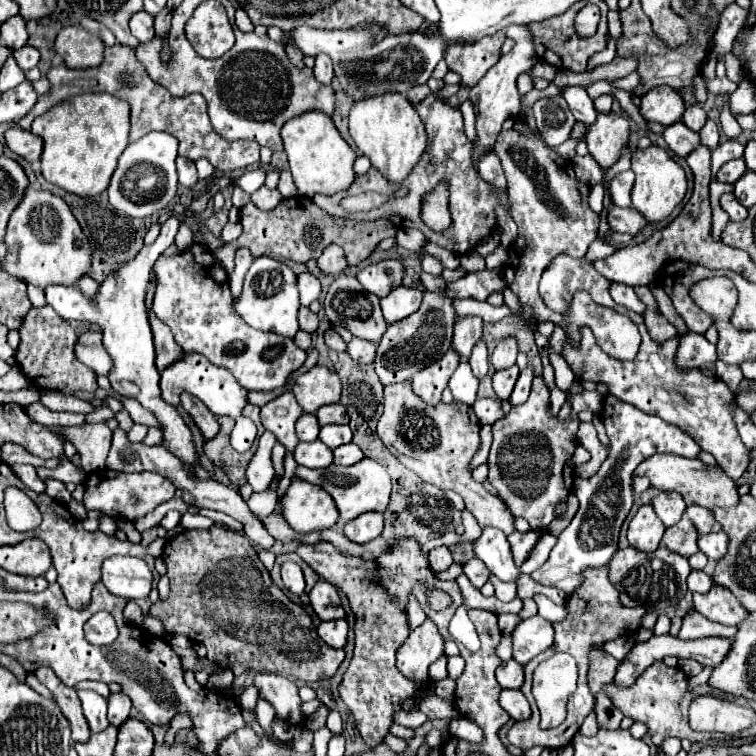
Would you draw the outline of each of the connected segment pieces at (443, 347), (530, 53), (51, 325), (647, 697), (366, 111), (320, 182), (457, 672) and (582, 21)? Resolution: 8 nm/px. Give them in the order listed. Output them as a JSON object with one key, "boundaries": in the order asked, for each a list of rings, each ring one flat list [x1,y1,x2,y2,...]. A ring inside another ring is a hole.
{"boundaries":[[[425,292,421,308,413,312,413,316,407,316,405,320,391,324,379,342,377,358,375,358,375,372,381,384,397,384,397,382,409,380,419,368,443,356,451,346,453,318,455,318,455,308,447,294]],[[509,26,507,28,507,38,511,38,515,42,513,50,505,56,499,58,499,62,483,76,483,80,479,80,479,84,471,90,469,100,475,106,475,116,477,116,477,138,473,144,473,166,477,168,477,160,493,150,493,144,497,140,497,134,503,126,503,122,515,114,519,114,521,110,521,94,515,88,515,80,521,72,529,72,531,66,537,62,537,54,533,48,533,36,529,32,529,26]],[[49,304,43,308,31,308,25,314,19,334,21,342,15,352,17,364,25,366,27,380,35,384,39,390,59,390,69,396,75,390,89,390,89,392,97,390,95,372,91,368,85,368,85,364,81,364,75,356,75,342,77,342,75,330,69,326,69,322,57,316,57,312,53,312]],[[657,660,655,664,651,664,633,686,629,688,619,688,615,684,607,684,603,690,609,694,609,698,613,700,613,704,625,714,631,716,637,722,645,722,649,726,649,734,653,744,659,748,661,742,667,736,675,736,679,740,683,738,691,738,691,726,689,726,689,704,697,694,705,694,707,684,703,686,695,686,689,688,689,678,683,674,683,670,679,666,669,668,665,666,663,660]],[[387,94,355,102,349,114,349,134,361,154,369,158,371,166,377,168,389,182,397,184,409,176,411,168,415,168,415,164,421,160,427,146,423,122,403,94]],[[303,112,303,116,293,116,293,120,287,120,281,128,281,140,289,158,289,168,297,184,299,196,331,196,347,190,355,180,353,162,357,156,351,146,341,138,331,116,325,116,323,112]],[[461,656,447,657,447,670,449,677,456,680,462,673,465,667,465,661]],[[589,4,585,6,577,18,575,18,575,26,577,26,577,32,583,36,583,38,589,38,595,34,597,30,597,24,599,24,599,8]]]}

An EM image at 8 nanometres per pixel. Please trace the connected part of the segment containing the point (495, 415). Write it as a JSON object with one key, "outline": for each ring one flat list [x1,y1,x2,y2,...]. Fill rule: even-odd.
{"outline":[[479,398,473,404,473,410,481,424,495,424,497,420,501,420,505,416,501,410,501,400,497,400,497,398]]}

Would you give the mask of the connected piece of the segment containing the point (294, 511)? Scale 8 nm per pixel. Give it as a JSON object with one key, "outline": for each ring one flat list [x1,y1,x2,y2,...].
{"outline":[[293,480,279,502,283,518,299,534,333,528,339,522,333,498,305,480]]}

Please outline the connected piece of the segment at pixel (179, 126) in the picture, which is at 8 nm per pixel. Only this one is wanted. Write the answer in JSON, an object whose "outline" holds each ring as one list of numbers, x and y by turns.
{"outline":[[121,44,105,48,105,60,97,68,73,70,73,68,67,68,65,64,53,66,47,72,47,80,51,82,51,90,37,98,37,104,33,106,33,112,29,112,29,116,23,116,19,120,19,126,25,130,31,128,31,122,35,116,47,112,51,106,67,100,69,96,77,96,77,94,85,94,85,92,107,92,107,94,127,100,131,104,131,134,129,134,131,142,139,140,147,132,163,130,163,132,173,134,179,140,179,156,185,156,191,160,207,158,215,170,231,172,231,170,245,168,245,166,259,162,259,144,257,142,249,142,249,140,229,142,229,140,221,138,209,122,205,98,201,94,189,94,185,98,171,96,165,88,157,86,157,82,149,80,149,74,145,72,145,68,141,68,139,60,135,58,133,48,127,48]]}

